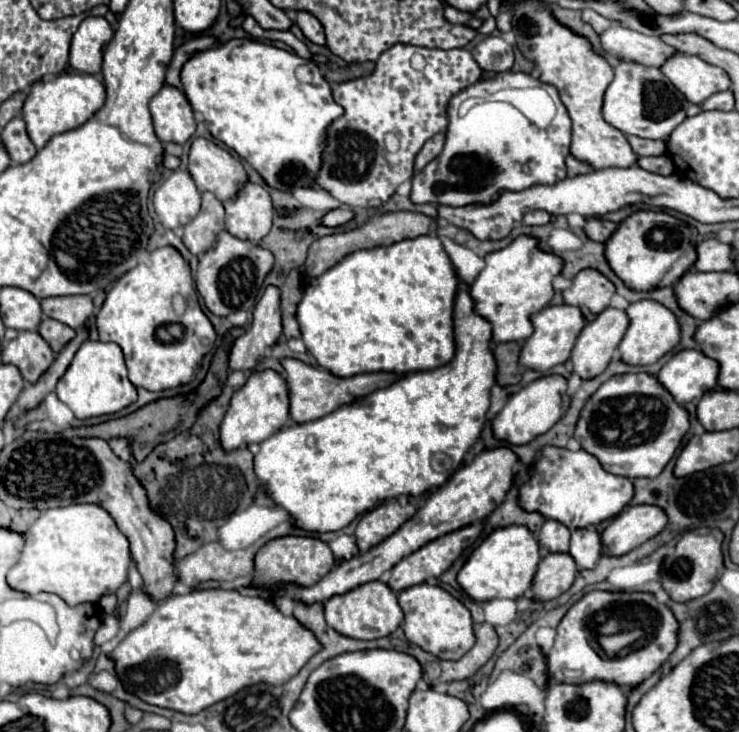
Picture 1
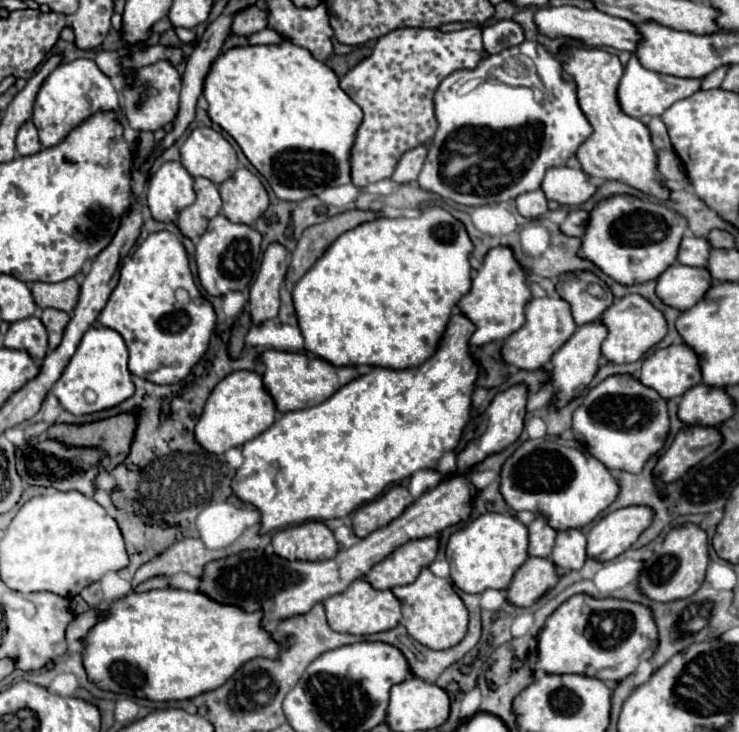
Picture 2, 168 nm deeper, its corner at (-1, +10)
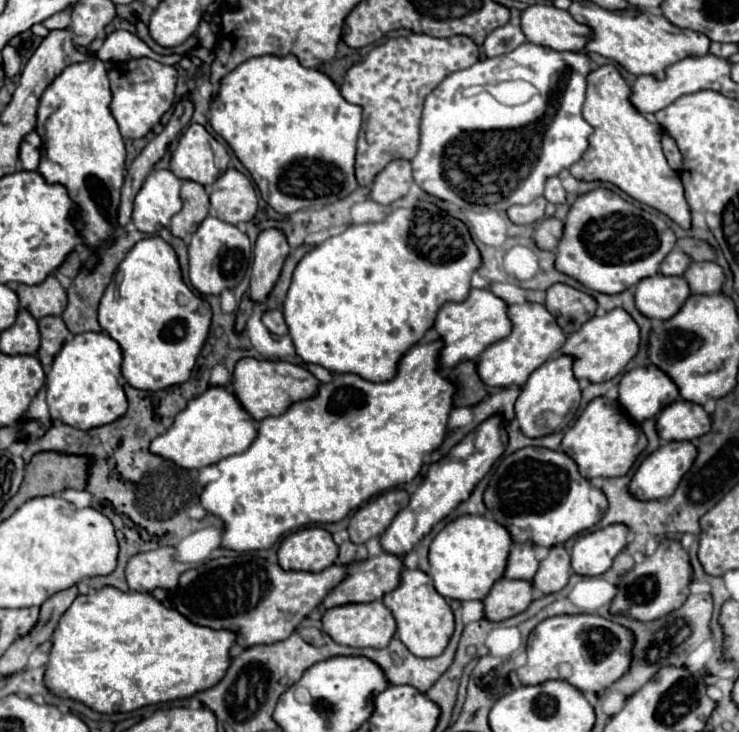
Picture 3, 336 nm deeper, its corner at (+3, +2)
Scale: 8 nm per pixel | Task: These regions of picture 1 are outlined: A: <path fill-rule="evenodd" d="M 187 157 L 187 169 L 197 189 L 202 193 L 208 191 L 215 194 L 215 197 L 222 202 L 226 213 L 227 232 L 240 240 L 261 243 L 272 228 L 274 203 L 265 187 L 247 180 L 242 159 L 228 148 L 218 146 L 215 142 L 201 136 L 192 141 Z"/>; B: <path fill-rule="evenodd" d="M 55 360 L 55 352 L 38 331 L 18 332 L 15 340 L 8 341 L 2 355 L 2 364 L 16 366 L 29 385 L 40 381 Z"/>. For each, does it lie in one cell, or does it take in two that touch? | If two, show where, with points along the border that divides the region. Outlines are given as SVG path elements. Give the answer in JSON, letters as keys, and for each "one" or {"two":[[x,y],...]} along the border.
{"A":{"two":[[248,181],[232,198],[225,199],[222,202]]},"B":"one"}

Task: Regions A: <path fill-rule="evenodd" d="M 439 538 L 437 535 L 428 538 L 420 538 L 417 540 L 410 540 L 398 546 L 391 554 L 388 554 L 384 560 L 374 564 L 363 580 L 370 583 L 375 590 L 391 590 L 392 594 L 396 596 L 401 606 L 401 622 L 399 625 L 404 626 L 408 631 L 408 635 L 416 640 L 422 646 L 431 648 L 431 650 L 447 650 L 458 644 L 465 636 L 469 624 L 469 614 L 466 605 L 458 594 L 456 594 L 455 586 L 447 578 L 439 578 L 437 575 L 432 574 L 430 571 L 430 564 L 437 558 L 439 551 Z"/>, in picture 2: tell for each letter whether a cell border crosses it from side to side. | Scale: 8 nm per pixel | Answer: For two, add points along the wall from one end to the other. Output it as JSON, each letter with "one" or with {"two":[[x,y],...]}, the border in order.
{"A":{"two":[[427,567],[424,567],[411,582],[396,585],[390,589]]}}

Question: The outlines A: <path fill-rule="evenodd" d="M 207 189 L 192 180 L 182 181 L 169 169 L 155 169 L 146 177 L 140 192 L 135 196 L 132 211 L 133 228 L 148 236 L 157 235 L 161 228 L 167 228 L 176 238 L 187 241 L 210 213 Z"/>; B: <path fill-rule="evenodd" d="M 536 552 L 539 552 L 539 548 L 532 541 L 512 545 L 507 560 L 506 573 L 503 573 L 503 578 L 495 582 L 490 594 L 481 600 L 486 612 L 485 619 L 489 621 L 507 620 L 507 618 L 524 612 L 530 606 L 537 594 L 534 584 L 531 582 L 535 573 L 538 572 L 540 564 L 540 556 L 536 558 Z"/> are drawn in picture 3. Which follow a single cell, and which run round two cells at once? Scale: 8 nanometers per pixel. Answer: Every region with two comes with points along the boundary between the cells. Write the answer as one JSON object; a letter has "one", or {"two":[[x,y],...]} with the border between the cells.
{"A":{"two":[[183,181],[180,184],[181,208],[171,218],[169,228]]},"B":{"two":[[503,577],[528,579],[530,581]]}}

